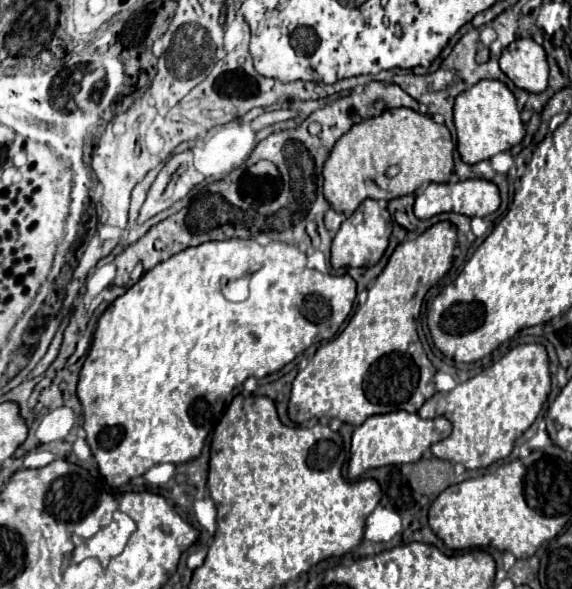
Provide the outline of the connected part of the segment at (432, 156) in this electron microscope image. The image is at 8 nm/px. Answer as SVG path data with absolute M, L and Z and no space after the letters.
M386 109L378 117L370 117L354 125L340 141L336 141L328 161L324 163L324 197L340 213L354 213L364 199L396 199L416 193L428 183L446 183L454 171L454 143L446 125L438 125L430 115L414 109Z

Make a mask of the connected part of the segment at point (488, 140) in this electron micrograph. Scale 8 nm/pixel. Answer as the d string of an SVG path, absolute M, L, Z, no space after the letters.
M482 79L456 97L454 125L458 137L458 153L462 161L470 165L508 151L510 147L518 145L526 133L526 125L520 119L514 93L508 89L508 85L496 79Z

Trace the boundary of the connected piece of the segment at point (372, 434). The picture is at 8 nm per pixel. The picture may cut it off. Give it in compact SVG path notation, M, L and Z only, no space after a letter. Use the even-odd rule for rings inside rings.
M392 411L386 415L372 415L360 427L354 429L348 477L354 481L354 479L360 479L368 469L374 469L374 467L414 463L422 457L422 453L430 445L434 445L436 441L442 441L450 433L452 433L452 423L446 417L420 419L416 413L408 413L408 411Z

